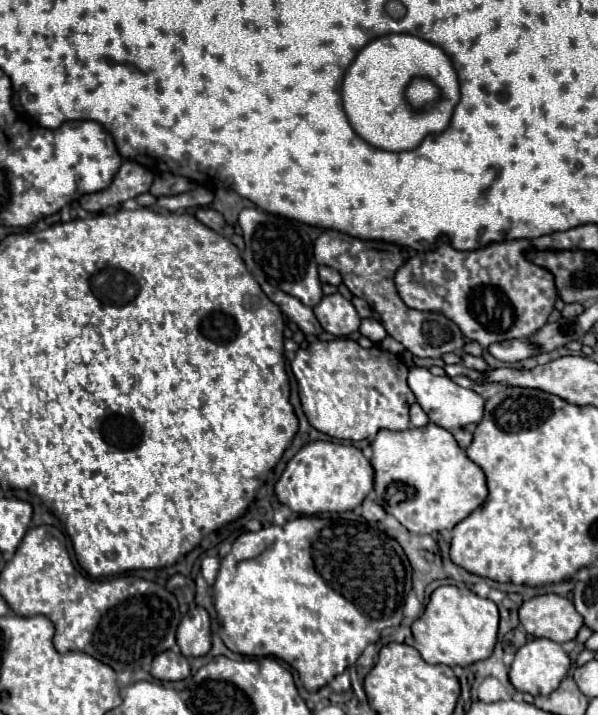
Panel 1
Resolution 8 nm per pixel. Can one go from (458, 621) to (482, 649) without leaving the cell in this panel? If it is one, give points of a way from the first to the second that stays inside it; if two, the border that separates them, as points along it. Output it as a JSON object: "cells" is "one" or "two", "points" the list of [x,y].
{"cells":"one","points":[[475,640]]}

